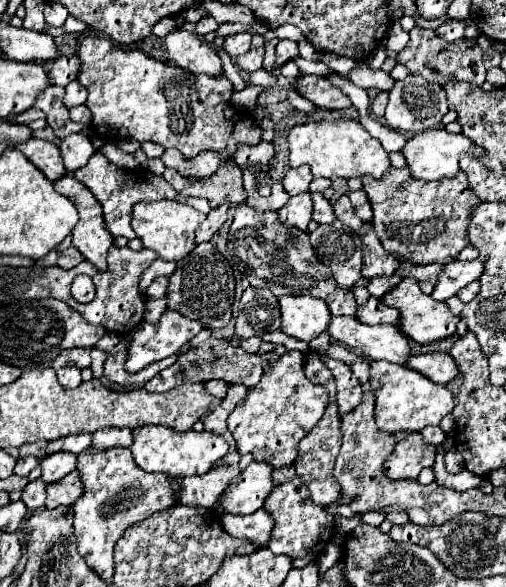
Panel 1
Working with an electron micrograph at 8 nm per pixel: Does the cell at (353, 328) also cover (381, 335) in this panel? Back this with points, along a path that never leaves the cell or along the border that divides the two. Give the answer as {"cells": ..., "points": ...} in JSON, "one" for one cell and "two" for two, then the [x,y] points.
{"cells":"one","points":[[367,332]]}

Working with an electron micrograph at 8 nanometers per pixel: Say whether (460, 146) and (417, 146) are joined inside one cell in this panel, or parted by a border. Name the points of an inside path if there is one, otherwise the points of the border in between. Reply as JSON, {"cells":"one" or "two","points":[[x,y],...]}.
{"cells":"one","points":[[438,144]]}

